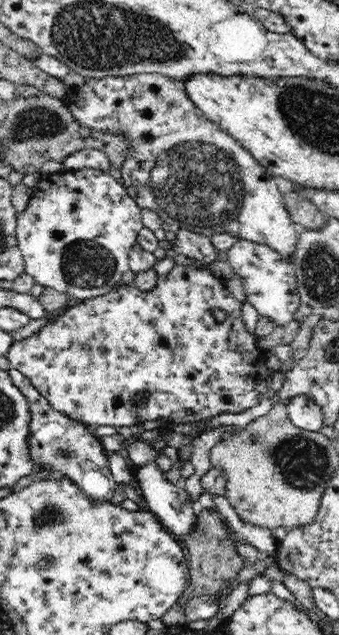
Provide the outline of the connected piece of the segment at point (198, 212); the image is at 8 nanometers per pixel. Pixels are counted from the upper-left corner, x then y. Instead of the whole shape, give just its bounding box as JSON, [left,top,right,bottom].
[64,74,298,264]

